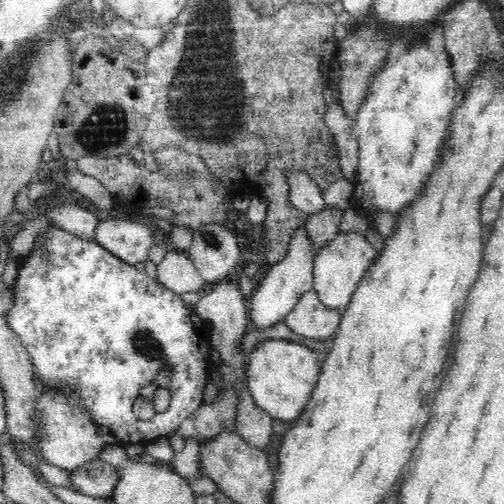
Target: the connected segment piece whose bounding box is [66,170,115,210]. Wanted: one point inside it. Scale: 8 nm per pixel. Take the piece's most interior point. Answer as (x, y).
(91, 188)

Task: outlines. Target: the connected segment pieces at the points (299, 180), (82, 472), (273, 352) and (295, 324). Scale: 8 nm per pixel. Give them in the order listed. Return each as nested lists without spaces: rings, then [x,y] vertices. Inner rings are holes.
[[[302,169],[284,171],[288,201],[292,206],[309,215],[325,205],[323,191],[308,171]]]
[[[106,461],[88,462],[70,474],[75,492],[94,497],[111,497],[116,484],[120,482],[120,467]]]
[[[288,339],[260,340],[248,356],[245,383],[255,406],[269,417],[293,425],[302,414],[322,367],[318,354],[306,345]]]
[[[311,289],[296,302],[292,312],[286,316],[284,325],[302,338],[328,343],[338,330],[342,314],[341,310],[327,308],[317,292]]]

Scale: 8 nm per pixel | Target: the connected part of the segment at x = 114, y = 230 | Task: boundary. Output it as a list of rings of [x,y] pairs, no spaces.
[[[107,219],[96,225],[93,241],[118,261],[135,266],[148,260],[158,230],[130,219]]]

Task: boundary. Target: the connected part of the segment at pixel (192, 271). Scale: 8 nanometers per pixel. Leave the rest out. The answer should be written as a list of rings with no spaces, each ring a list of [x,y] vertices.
[[[167,251],[156,265],[156,278],[160,285],[176,295],[207,288],[200,272],[186,253]]]

